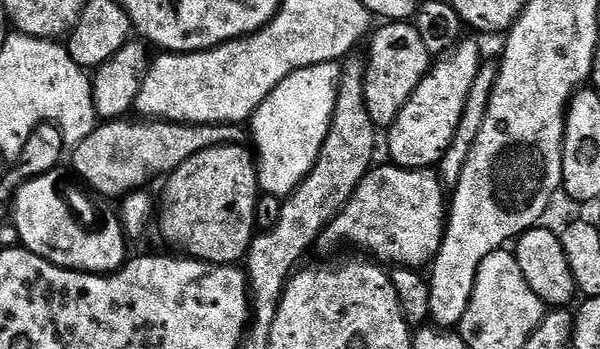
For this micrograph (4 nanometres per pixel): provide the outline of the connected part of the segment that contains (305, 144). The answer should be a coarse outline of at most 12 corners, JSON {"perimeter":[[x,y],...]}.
{"perimeter":[[341,63],[293,71],[253,114],[257,186],[288,197],[327,141]]}

